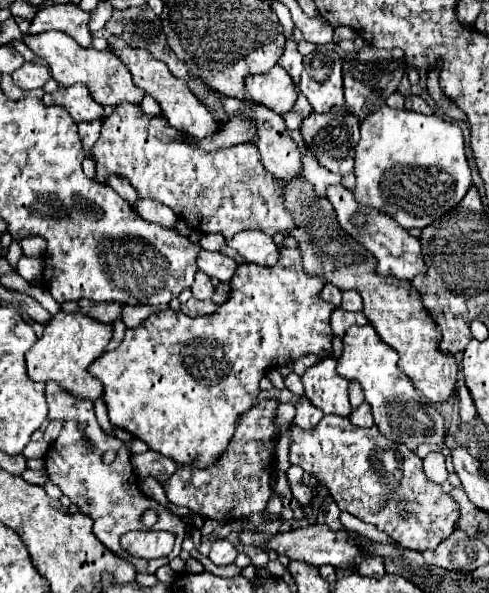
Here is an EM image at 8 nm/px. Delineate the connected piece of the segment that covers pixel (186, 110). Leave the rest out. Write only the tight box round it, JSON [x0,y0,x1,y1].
[110,36,220,136]

